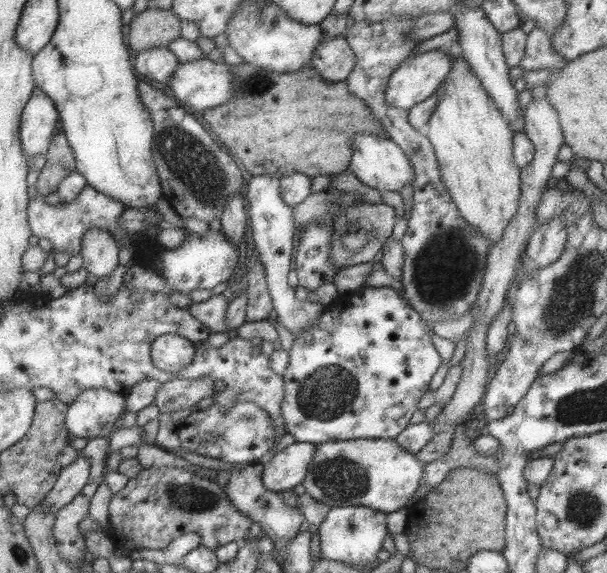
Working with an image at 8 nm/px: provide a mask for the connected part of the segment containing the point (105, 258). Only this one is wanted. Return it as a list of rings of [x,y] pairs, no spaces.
[[[96,226],[85,229],[80,240],[79,254],[82,266],[97,278],[109,274],[116,264],[118,245],[113,235]]]

